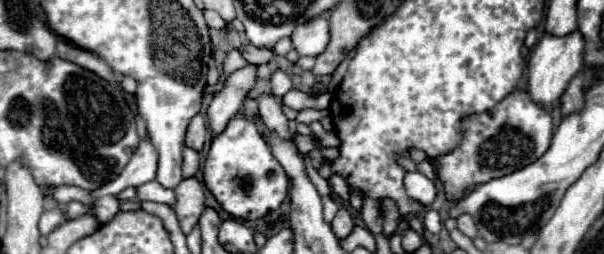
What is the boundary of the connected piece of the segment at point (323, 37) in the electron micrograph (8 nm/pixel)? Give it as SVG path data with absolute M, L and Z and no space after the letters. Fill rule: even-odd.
M315 17L309 23L297 25L291 41L299 55L319 55L329 43L329 21L325 17Z

